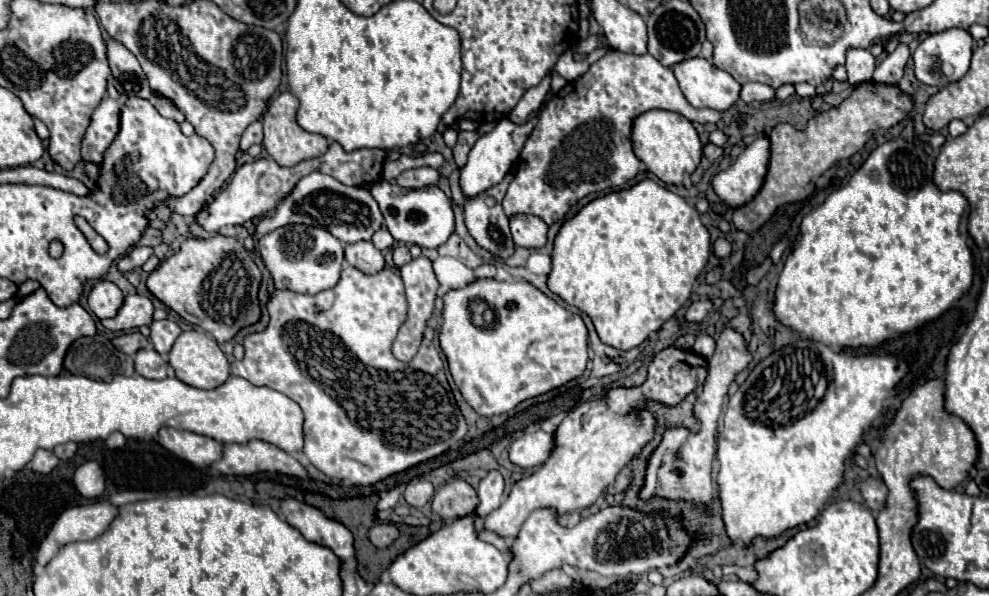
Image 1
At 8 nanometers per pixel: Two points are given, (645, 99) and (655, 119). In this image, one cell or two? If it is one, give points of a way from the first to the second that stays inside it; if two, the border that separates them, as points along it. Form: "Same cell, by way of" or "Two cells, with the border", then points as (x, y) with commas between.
Two cells, with the border (631, 133), (634, 118), (642, 114), (642, 112), (648, 112), (651, 109), (666, 109), (683, 116)

